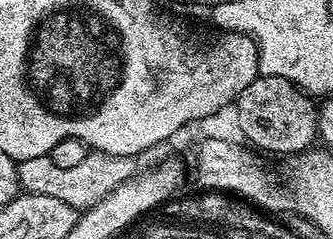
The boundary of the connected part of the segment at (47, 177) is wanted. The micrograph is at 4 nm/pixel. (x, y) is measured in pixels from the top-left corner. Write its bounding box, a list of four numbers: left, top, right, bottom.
[18,152,137,212]

